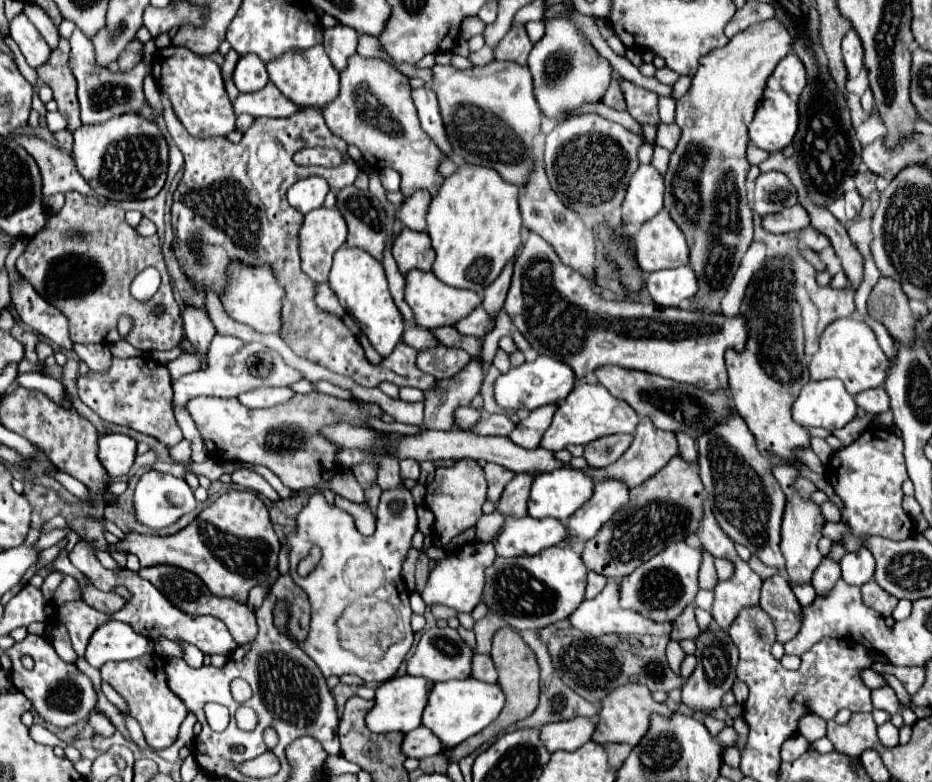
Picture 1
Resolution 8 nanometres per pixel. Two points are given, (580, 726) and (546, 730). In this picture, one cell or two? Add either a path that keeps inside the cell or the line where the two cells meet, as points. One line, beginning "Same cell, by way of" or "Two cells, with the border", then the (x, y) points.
Same cell, by way of (563, 727)

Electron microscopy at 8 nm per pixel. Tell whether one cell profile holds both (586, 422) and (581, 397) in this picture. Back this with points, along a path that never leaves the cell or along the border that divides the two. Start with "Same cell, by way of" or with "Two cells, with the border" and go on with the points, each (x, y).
Same cell, by way of (584, 425)

